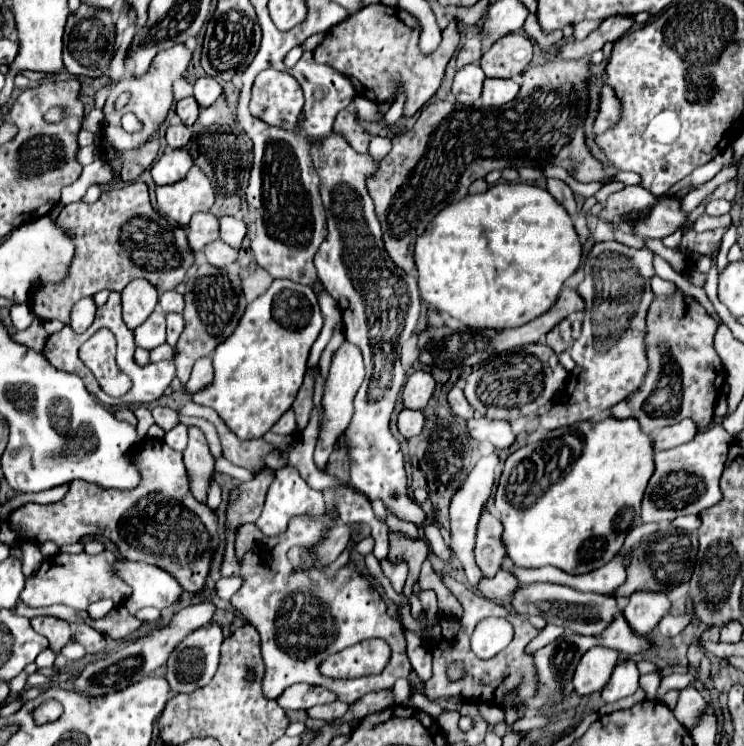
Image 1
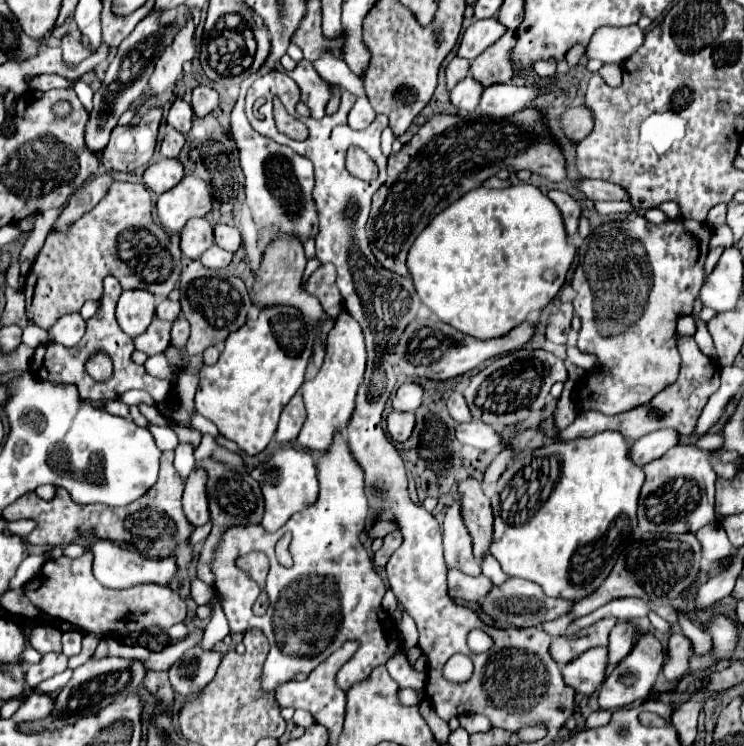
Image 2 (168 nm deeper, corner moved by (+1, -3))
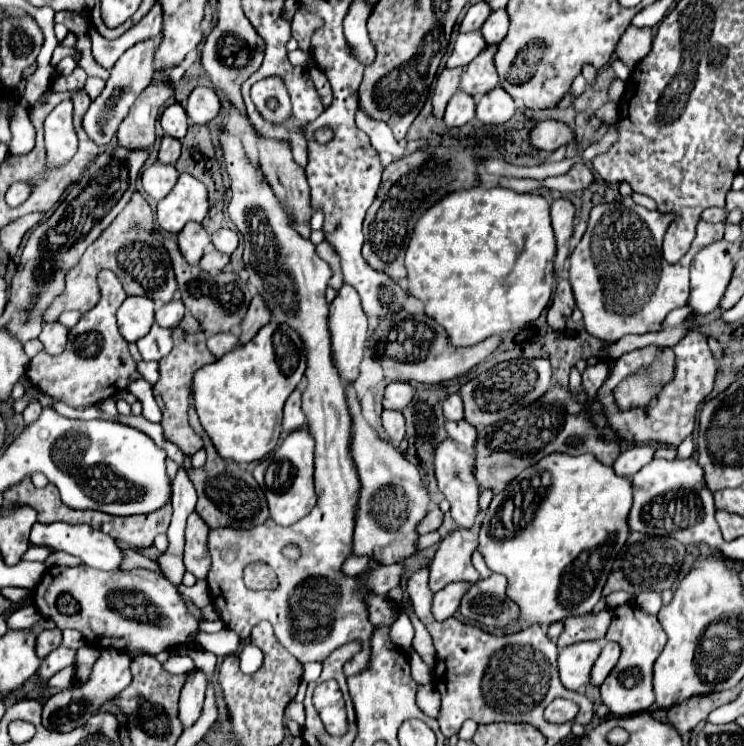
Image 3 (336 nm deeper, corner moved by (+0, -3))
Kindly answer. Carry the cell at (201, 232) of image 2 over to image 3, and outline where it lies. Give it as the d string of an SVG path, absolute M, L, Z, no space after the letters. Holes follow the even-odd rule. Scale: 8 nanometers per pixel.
M188 222L182 232L178 234L178 244L180 244L180 252L182 256L190 262L190 264L198 264L204 250L210 246L210 234L204 230L202 224L198 222Z

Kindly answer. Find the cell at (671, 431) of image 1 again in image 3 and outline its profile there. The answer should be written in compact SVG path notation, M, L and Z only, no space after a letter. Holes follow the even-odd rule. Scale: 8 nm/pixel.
M642 444L642 446L634 446L634 448L628 448L624 450L618 460L614 462L614 470L616 474L622 474L622 476L634 476L642 466L646 466L648 462L652 462L654 458L654 446L652 444Z

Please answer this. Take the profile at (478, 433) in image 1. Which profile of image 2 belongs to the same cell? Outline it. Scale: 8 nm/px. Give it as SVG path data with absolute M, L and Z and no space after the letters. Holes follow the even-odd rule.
M465 422L465 424L457 424L455 428L455 438L461 442L461 444L469 444L477 450L489 450L493 446L499 446L499 434L483 424L483 422Z

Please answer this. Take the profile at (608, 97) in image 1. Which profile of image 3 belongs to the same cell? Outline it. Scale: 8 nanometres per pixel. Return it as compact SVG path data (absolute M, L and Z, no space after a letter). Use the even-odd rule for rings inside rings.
M544 120L532 128L530 142L536 148L552 152L564 144L570 144L574 140L574 136L576 134L568 124L564 124L560 120Z

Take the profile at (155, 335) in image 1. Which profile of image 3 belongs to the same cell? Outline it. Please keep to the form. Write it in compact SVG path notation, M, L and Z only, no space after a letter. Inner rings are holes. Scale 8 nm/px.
M158 324L152 326L152 330L136 342L140 354L144 360L160 360L172 350L172 330L162 328Z

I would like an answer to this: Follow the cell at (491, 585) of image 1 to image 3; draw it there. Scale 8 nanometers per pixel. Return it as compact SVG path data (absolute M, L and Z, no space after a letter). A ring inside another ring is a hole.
M452 582L448 586L444 586L442 590L438 590L434 594L434 602L432 602L432 612L436 620L446 620L450 616L454 616L460 608L460 602L464 598L464 594L472 588L472 582Z

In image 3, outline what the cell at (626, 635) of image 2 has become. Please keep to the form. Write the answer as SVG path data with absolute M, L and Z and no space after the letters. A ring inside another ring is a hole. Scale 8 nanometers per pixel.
M606 642L602 654L598 656L598 660L596 660L594 668L592 668L590 684L600 686L600 684L606 680L606 676L610 674L610 670L616 666L616 662L618 662L618 658L620 658L620 652L622 652L622 648L620 648L618 642Z

